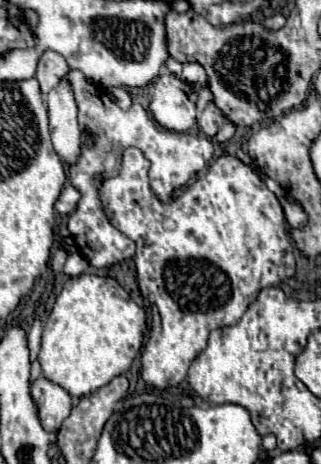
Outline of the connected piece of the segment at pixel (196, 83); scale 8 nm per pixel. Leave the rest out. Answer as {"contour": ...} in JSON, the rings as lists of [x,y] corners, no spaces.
{"contour":[[[185,63],[181,79],[185,83],[191,83],[191,87],[201,89],[207,83],[207,73],[205,73],[205,69],[199,63]]]}

